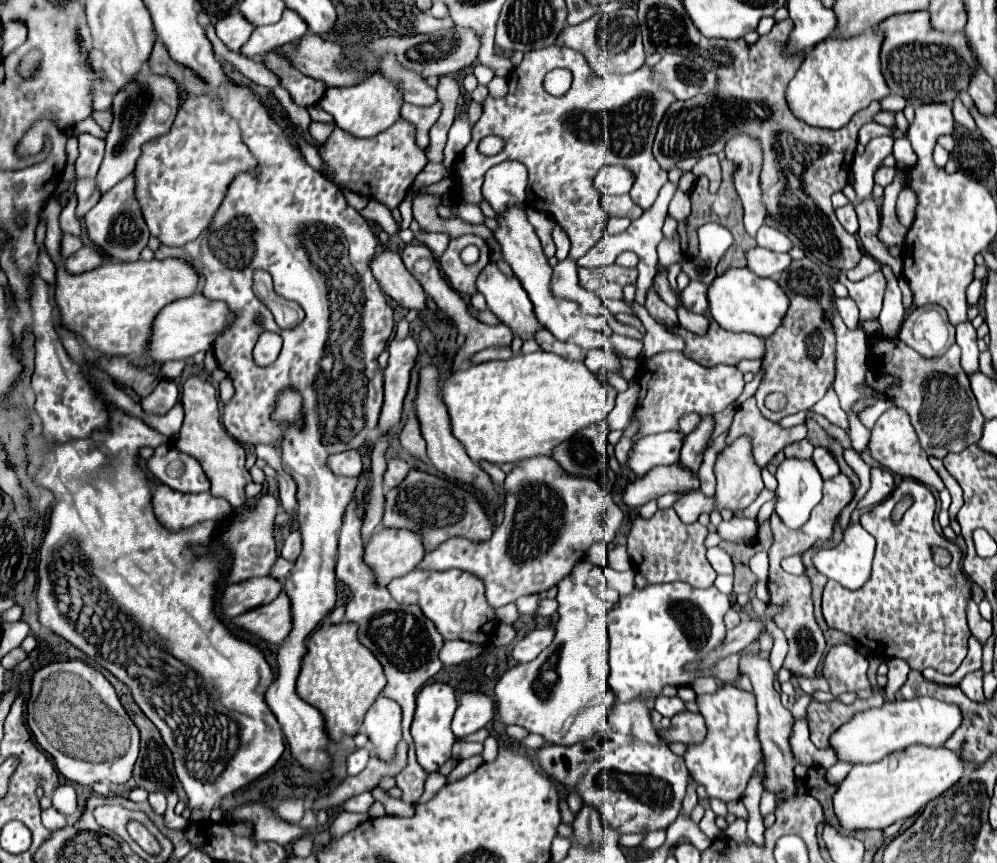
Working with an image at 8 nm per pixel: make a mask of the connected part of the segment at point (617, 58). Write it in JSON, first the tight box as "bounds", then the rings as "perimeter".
{"bounds":[555,6,645,78],"perimeter":[[[621,6],[613,14],[607,14],[601,10],[577,26],[563,28],[563,32],[557,36],[555,44],[581,52],[585,56],[585,60],[589,62],[593,74],[599,78],[605,78],[609,74],[635,72],[645,62],[639,20],[637,20],[637,12],[631,6]]]}

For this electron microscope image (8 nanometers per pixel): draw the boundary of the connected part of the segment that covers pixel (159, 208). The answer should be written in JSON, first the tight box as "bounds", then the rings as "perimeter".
{"bounds":[133,98,255,246],"perimeter":[[[221,98],[185,100],[169,134],[147,144],[133,170],[135,198],[151,236],[157,236],[165,246],[185,246],[195,240],[211,224],[229,180],[249,168],[255,168],[255,160],[241,140],[237,122],[221,112]]]}

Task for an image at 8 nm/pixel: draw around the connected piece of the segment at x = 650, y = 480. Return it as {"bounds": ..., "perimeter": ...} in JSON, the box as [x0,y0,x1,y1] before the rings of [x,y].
{"bounds":[623,464,699,508],"perimeter":[[[679,464],[673,466],[657,466],[649,470],[645,476],[627,482],[623,492],[623,502],[629,508],[641,508],[649,500],[655,500],[667,492],[681,492],[681,490],[697,490],[699,478],[697,474],[681,468]]]}

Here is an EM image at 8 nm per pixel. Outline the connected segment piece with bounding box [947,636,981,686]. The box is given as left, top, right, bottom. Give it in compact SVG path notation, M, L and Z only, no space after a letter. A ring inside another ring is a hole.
M971 636L971 640L969 640L969 654L967 654L967 658L963 660L963 664L959 666L959 670L957 670L953 676L947 676L947 678L951 678L949 684L959 686L961 680L963 680L969 672L975 672L975 670L979 670L979 668L981 668L981 644L977 644L977 640L973 640L973 636Z

